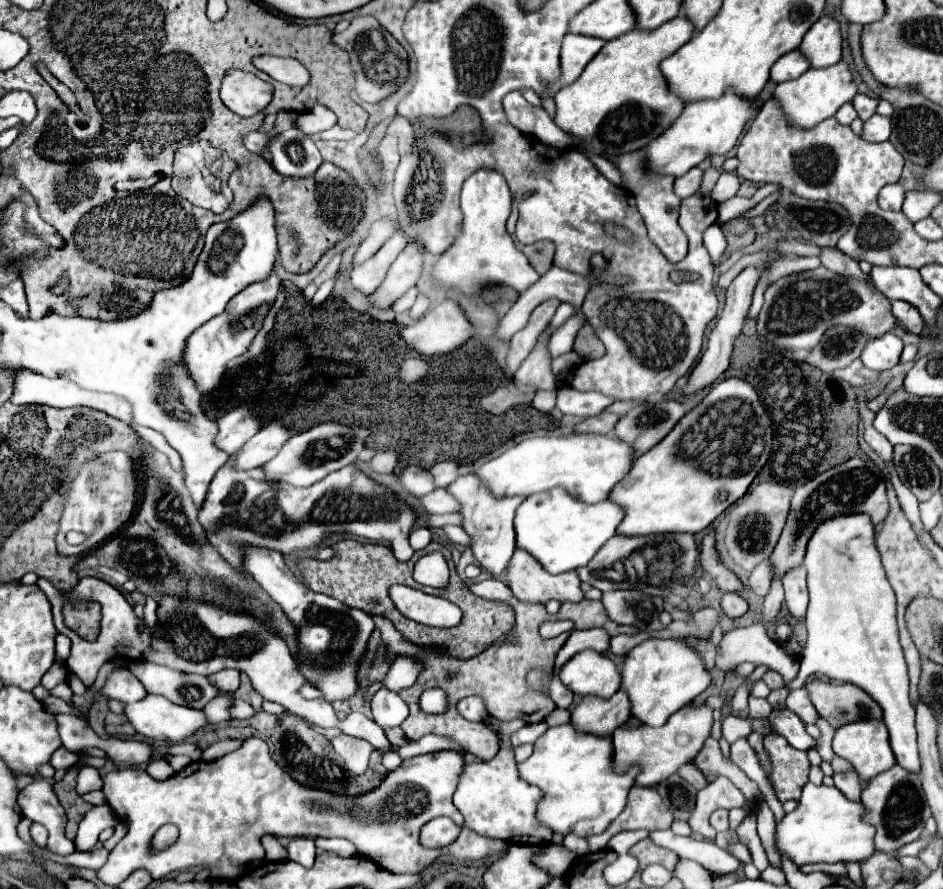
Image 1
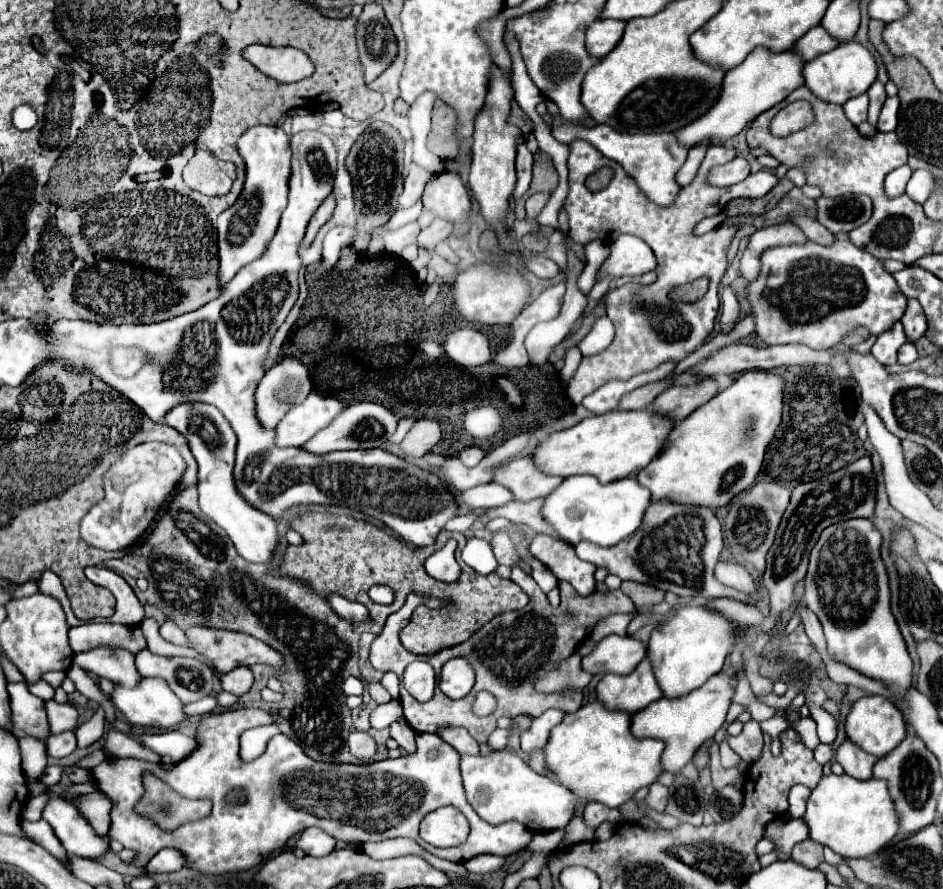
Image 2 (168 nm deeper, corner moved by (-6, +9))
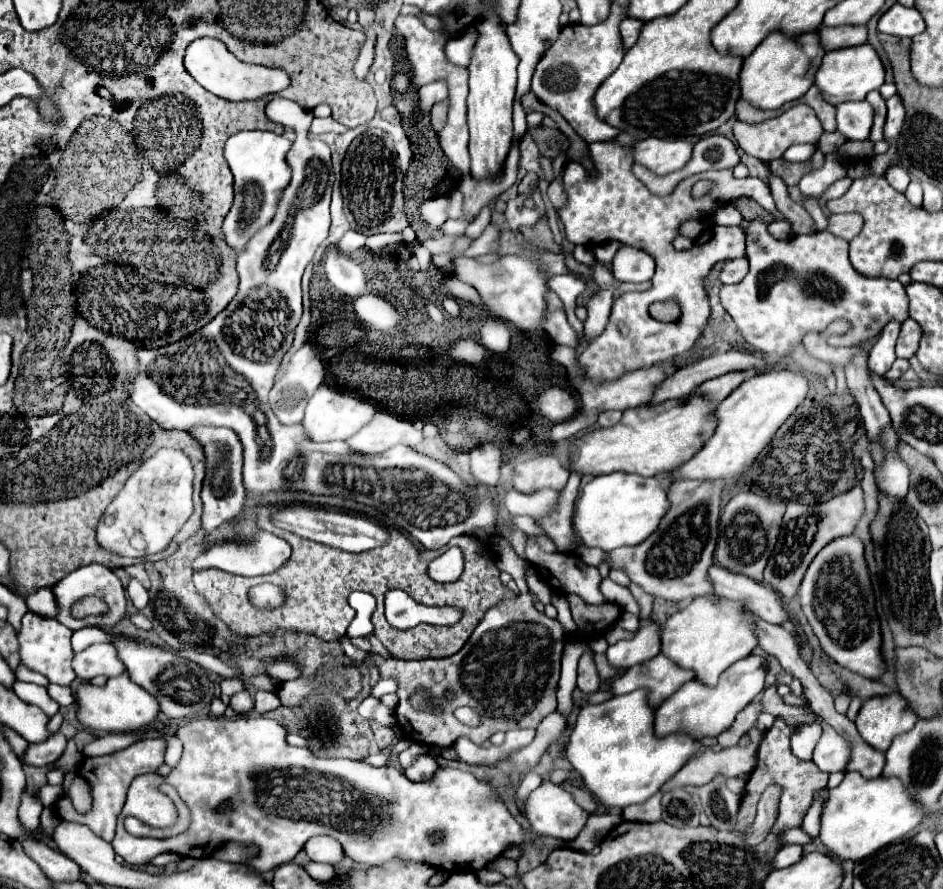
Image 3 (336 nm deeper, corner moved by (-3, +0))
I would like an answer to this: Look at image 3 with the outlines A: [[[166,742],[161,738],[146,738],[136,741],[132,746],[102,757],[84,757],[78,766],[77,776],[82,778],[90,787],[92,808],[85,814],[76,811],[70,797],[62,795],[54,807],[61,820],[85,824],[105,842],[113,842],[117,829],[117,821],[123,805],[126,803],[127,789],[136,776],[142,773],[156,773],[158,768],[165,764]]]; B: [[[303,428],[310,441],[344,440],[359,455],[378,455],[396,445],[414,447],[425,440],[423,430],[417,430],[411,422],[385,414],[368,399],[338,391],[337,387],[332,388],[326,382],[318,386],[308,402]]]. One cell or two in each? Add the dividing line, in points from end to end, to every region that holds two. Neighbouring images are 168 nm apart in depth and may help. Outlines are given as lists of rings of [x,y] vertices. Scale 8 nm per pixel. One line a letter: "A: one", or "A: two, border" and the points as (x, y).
A: one
B: two, border (379, 412), (362, 427), (345, 441)

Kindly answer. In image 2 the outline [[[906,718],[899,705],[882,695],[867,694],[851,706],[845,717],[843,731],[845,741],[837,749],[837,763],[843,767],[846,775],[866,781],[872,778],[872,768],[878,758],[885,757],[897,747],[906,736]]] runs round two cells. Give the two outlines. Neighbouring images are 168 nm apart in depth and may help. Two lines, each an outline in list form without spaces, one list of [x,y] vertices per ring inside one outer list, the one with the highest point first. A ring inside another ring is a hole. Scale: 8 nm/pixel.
[[[867,694],[851,706],[845,717],[843,731],[845,731],[846,741],[873,755],[874,758],[880,758],[893,751],[893,748],[905,739],[906,722],[904,712],[895,701],[882,695]]]
[[[846,740],[838,747],[836,754],[836,762],[843,767],[846,775],[862,781],[872,778],[872,768],[878,758]]]

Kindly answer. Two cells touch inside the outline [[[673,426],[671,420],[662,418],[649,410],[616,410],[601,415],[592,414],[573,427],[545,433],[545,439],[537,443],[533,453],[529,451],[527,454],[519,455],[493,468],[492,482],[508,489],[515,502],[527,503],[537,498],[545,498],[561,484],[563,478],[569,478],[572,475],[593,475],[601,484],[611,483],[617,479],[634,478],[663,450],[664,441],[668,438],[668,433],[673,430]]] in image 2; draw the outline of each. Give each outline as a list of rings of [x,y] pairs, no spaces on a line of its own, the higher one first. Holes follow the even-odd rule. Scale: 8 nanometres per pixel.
[[[649,410],[611,411],[601,415],[590,415],[583,421],[561,431],[545,433],[545,439],[537,443],[535,451],[527,453],[545,475],[569,478],[572,475],[593,475],[599,483],[607,484],[617,479],[634,478],[637,473],[648,466],[651,460],[664,448],[664,441],[668,433],[673,430],[671,420],[662,418]]]
[[[527,454],[493,468],[492,474],[492,482],[508,489],[513,500],[520,503],[545,498],[563,481],[561,477],[543,474]]]

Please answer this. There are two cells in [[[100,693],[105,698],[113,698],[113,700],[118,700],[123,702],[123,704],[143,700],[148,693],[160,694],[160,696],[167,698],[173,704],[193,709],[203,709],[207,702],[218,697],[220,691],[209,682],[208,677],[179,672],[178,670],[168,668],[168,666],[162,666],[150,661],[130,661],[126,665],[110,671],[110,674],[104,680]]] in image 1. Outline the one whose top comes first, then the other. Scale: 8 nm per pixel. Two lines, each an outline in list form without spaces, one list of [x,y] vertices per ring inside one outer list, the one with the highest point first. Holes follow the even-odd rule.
[[[130,661],[126,666],[147,693],[160,694],[173,704],[203,709],[207,702],[220,694],[208,677],[199,674],[179,672],[150,661]]]
[[[126,665],[110,671],[104,680],[100,693],[105,698],[113,698],[123,704],[143,700],[144,696],[148,694],[143,684],[140,684],[140,681],[128,670]]]

